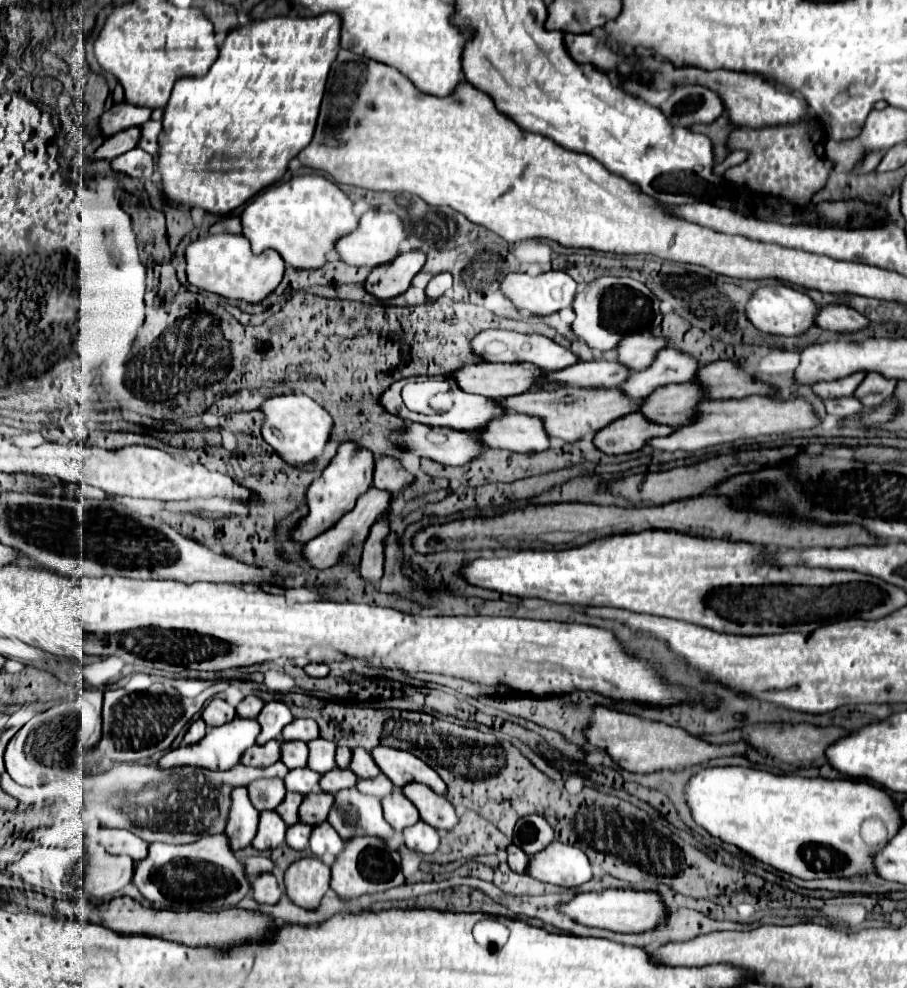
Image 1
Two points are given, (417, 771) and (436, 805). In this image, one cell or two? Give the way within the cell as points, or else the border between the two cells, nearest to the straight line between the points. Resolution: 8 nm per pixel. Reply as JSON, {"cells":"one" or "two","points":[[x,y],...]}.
{"cells":"two","points":[[402,788],[405,785],[408,785],[409,783],[424,783],[425,785],[431,787],[431,789],[433,789],[435,793],[446,796]]}

